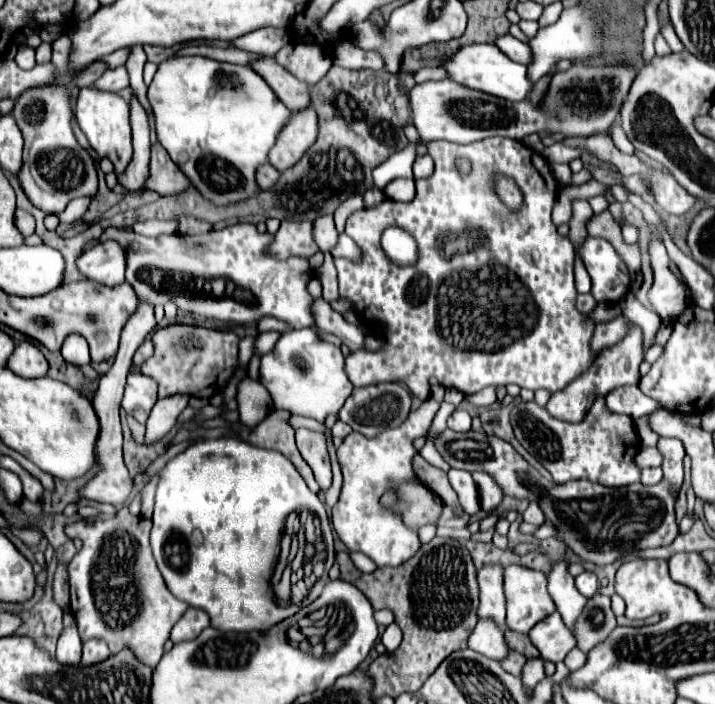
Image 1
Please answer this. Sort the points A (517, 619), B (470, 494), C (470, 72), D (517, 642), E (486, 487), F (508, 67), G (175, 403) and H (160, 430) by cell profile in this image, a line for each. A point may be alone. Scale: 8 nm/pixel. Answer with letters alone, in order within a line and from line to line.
A
B
C F
D
E
G H

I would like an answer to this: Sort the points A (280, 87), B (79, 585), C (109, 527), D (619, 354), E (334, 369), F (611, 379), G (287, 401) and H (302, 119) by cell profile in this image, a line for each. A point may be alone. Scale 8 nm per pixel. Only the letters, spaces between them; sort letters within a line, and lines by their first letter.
A
B C
D F
E G
H

